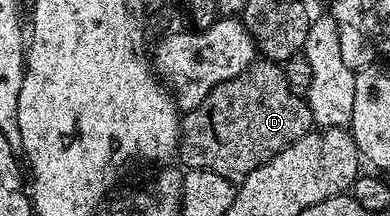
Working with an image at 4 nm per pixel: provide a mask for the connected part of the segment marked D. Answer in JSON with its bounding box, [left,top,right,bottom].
[177,59,315,181]

